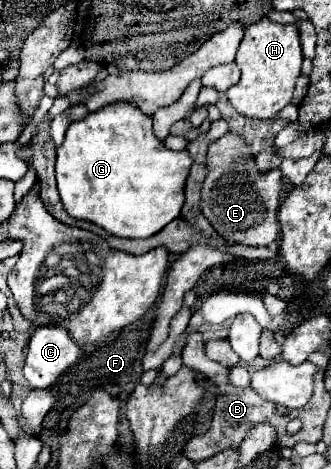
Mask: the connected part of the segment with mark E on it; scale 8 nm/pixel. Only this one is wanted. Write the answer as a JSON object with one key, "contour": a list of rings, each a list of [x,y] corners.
{"contour":[[[228,133],[208,145],[206,155],[208,175],[202,181],[200,211],[210,221],[214,231],[230,243],[244,243],[252,247],[266,247],[278,239],[278,207],[282,172],[272,169],[264,175],[256,173],[254,157],[248,155],[242,137]]]}

